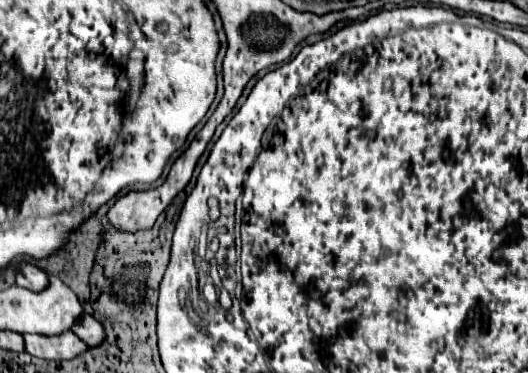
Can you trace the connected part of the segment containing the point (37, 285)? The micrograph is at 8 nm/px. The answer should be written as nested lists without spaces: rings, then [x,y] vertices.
[[[22,261],[20,267],[18,267],[16,285],[24,287],[24,289],[30,289],[30,291],[42,291],[48,285],[48,275],[40,267]]]

